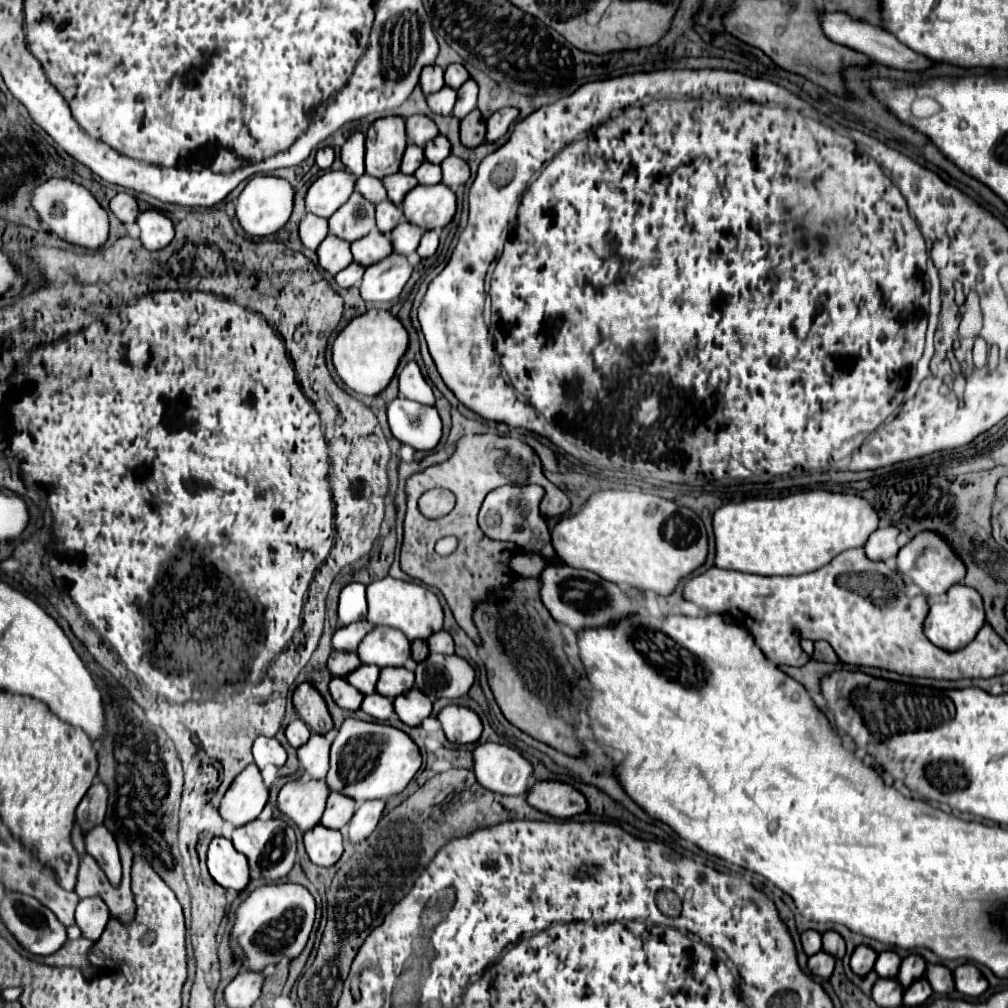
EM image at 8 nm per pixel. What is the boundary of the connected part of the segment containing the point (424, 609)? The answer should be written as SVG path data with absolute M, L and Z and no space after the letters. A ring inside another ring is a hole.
M391 576L375 580L367 586L367 604L369 604L369 614L367 614L369 622L375 622L377 626L381 624L393 626L401 630L411 642L417 638L427 640L429 634L443 628L443 608L439 598L427 586L417 582L405 582Z

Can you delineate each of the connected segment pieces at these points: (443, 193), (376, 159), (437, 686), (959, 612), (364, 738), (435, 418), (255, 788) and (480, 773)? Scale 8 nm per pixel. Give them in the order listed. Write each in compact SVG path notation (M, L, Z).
M443 182L437 186L415 186L403 200L405 218L423 230L441 230L457 212L457 196Z
M401 116L377 118L367 132L365 170L375 178L395 174L405 152L405 120Z
M429 654L415 668L415 686L433 700L465 696L473 682L473 666L457 654Z
M959 584L947 592L947 602L939 602L931 606L929 616L925 620L925 636L931 638L935 646L953 652L959 650L961 646L967 646L977 636L983 624L985 624L985 608L981 594L969 586Z
M347 718L331 746L331 768L327 782L331 790L341 790L341 794L349 794L357 802L389 798L405 790L419 766L421 752L411 736L407 736L403 730L397 730L389 724Z
M395 398L391 404L389 404L389 426L391 426L391 432L393 436L401 442L401 444L407 444L415 450L435 450L435 446L439 444L441 440L441 418L437 414L435 408L431 406L421 406L419 402L413 402L413 400L405 400L405 398Z
M249 764L229 786L225 798L221 800L221 816L233 826L251 822L261 814L269 798L269 788L265 786L261 772L255 764Z
M479 744L473 750L473 772L481 786L507 796L525 796L533 786L531 764L505 744Z

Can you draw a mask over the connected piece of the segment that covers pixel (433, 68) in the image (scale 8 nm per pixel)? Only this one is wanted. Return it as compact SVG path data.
M437 64L425 66L425 70L421 72L421 88L423 88L425 96L441 90L443 86L445 86L445 82L443 82L443 68L437 66Z

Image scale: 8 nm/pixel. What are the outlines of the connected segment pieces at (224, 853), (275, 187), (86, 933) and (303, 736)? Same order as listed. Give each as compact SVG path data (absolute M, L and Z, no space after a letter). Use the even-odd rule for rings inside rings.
M213 838L207 854L209 874L227 890L241 892L249 884L247 856L237 852L231 840Z
M255 176L247 182L241 196L237 198L237 218L243 230L251 236L269 236L275 234L279 228L283 228L291 216L293 210L293 186L275 176Z
M97 896L83 898L83 900L79 900L75 920L77 920L77 926L81 928L83 938L97 942L105 930L107 920L109 920L109 908Z
M297 718L297 720L293 720L293 722L287 726L285 736L287 736L287 740L289 740L289 744L291 744L293 748L299 748L299 746L303 746L303 744L309 740L311 734L309 734L307 724L305 724L301 718Z

